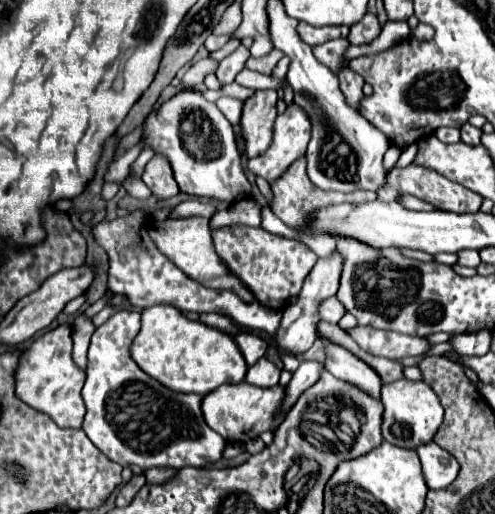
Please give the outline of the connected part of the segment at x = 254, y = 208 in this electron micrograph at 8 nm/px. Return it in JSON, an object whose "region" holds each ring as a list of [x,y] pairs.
{"region":[[[244,198],[228,206],[226,210],[216,212],[210,218],[210,228],[224,228],[234,224],[246,224],[246,226],[260,226],[262,224],[262,204],[254,198]]]}

